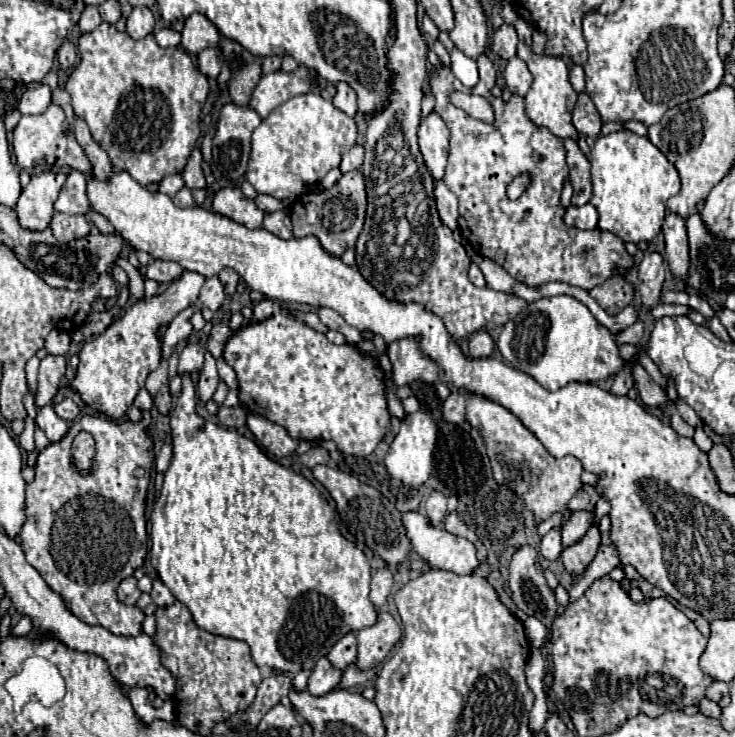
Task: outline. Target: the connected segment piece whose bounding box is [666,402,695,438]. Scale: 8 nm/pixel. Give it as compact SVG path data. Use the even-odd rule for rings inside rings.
M668 402L668 408L666 408L666 414L670 416L670 424L672 424L672 428L680 434L680 436L686 436L686 438L692 438L692 434L695 432L695 428L692 428L690 424L686 424L680 416L678 416L678 412L676 412L676 408L674 408L674 404L672 402Z

